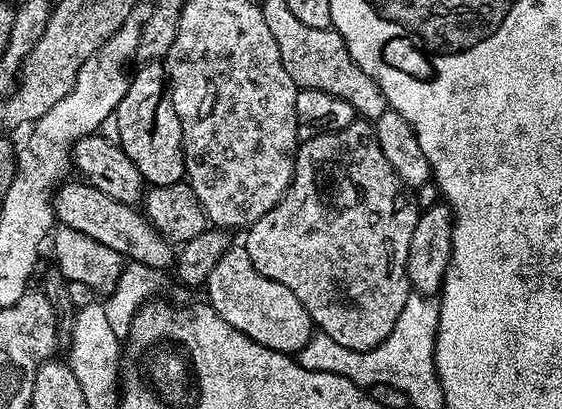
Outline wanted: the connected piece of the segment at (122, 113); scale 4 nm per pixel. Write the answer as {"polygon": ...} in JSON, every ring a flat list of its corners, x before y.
{"polygon":[[160,60,147,61,140,66,137,74,132,74,129,89,123,95,115,114,117,137,121,150,139,167,142,178,150,186,174,185,185,177,185,148,181,146,181,124,173,106,173,95,167,84,167,69]]}

